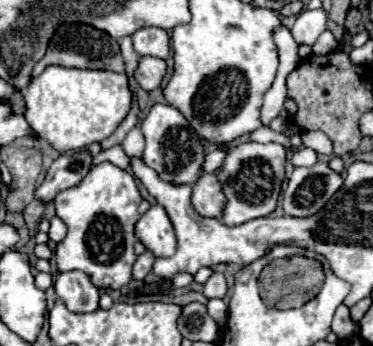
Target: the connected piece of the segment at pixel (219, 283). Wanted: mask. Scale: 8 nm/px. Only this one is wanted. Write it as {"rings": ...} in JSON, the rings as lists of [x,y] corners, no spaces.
{"rings":[[[213,272],[211,278],[205,282],[205,290],[203,294],[207,298],[223,298],[227,294],[227,284],[225,284],[225,276],[219,272]]]}

